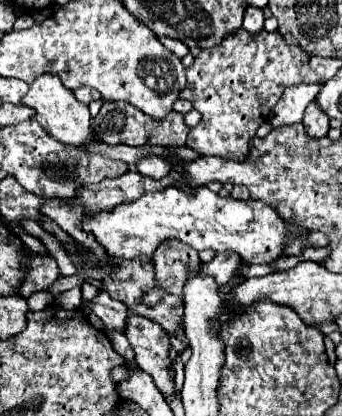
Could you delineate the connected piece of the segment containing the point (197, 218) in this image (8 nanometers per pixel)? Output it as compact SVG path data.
M174 185L158 191L144 193L140 199L124 201L110 211L100 211L82 217L82 229L92 233L96 241L106 249L108 255L114 257L138 257L138 255L154 255L158 243L164 239L178 239L182 243L190 243L196 251L214 249L214 251L238 251L240 259L246 263L264 263L270 265L284 255L284 247L288 237L300 235L306 239L308 231L286 223L274 207L264 201L238 201L224 199L212 193L208 187L196 189L194 195L186 195L178 191Z

